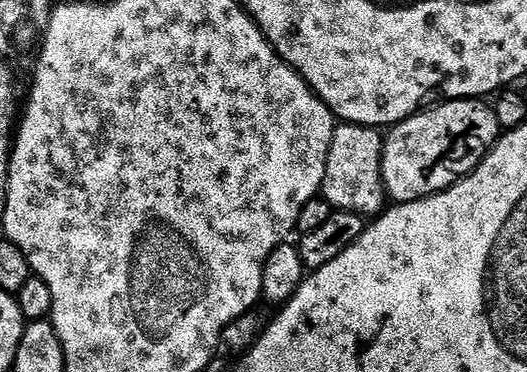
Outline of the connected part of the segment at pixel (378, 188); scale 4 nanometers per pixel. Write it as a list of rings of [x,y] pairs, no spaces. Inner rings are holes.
[[[355,123],[335,126],[334,141],[328,153],[326,176],[321,189],[321,194],[335,209],[374,217],[387,206],[386,184],[382,181],[383,142],[383,136],[375,128],[361,127]]]

